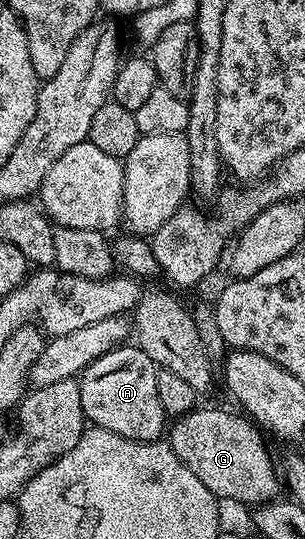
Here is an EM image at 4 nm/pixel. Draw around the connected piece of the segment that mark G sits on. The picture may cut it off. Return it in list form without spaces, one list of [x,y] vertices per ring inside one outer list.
[[[194,407],[189,413],[176,418],[168,426],[167,440],[169,446],[179,455],[179,459],[187,467],[187,471],[195,471],[195,479],[207,487],[217,498],[229,501],[238,501],[241,505],[256,507],[266,501],[274,500],[277,493],[283,489],[283,481],[273,470],[273,465],[269,462],[269,453],[265,450],[265,445],[261,442],[262,430],[248,416],[240,412],[228,413],[225,409],[201,409]]]

